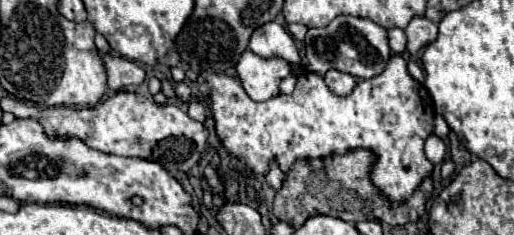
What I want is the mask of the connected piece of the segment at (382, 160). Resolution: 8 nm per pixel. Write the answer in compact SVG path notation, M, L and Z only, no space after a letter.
M392 56L382 74L360 80L354 92L346 98L334 96L324 84L322 76L314 72L304 72L296 80L296 88L288 96L274 96L266 102L254 102L244 92L238 76L226 74L204 74L210 86L210 102L212 114L216 120L216 134L230 156L240 158L256 176L266 176L270 170L270 162L274 160L280 170L286 174L292 166L292 160L310 160L310 158L326 158L334 154L346 154L356 148L370 150L376 160L370 168L372 184L390 200L392 206L404 204L412 192L420 186L420 182L432 174L434 164L424 154L424 142L434 132L434 106L426 88L416 82L406 68L406 60L402 56Z

